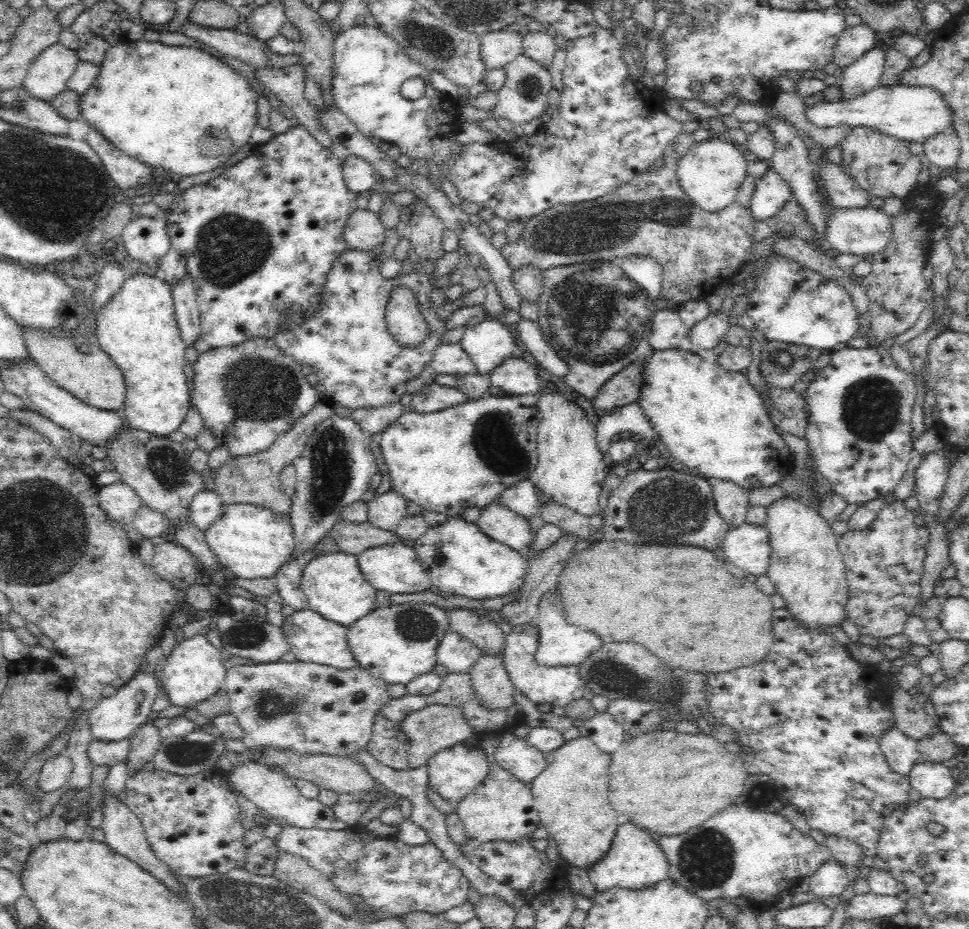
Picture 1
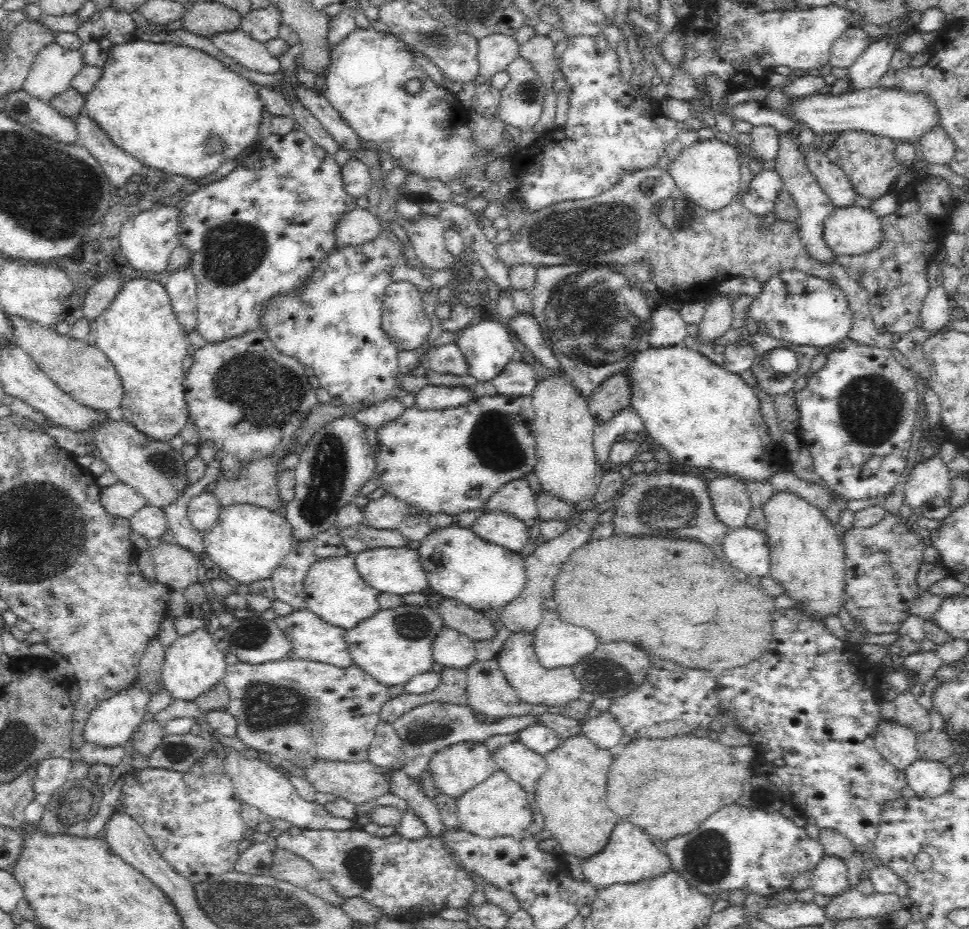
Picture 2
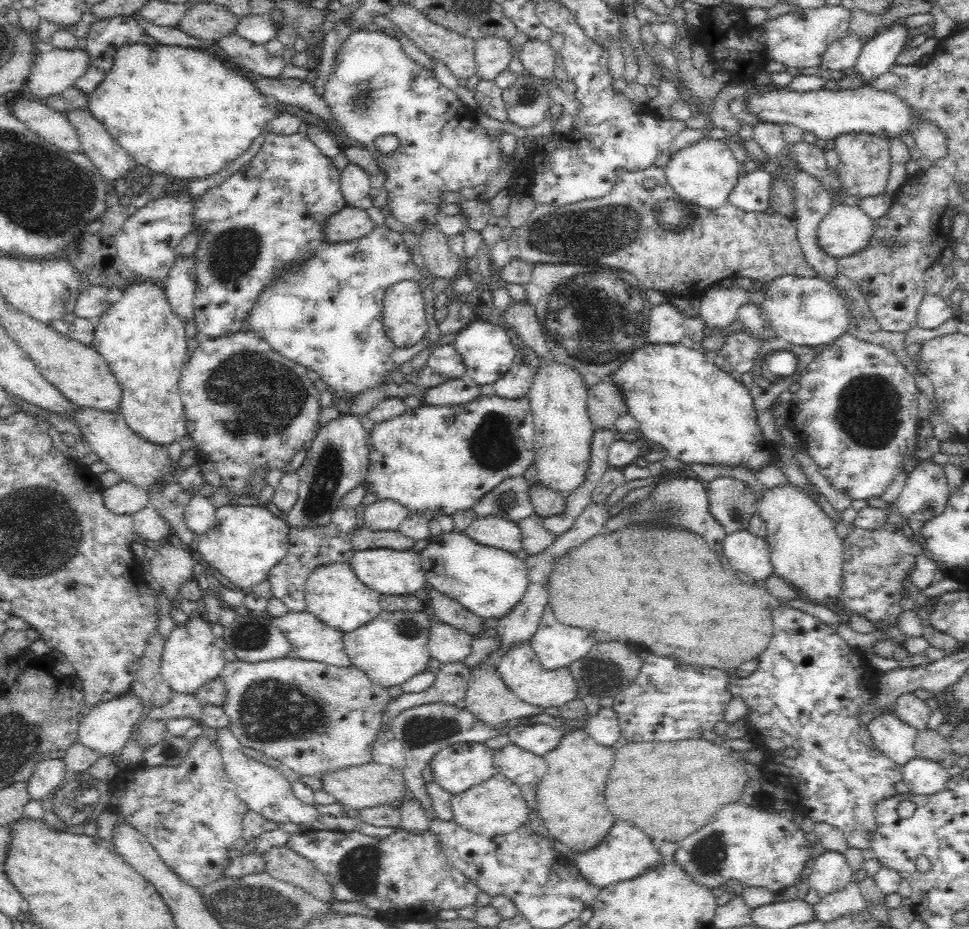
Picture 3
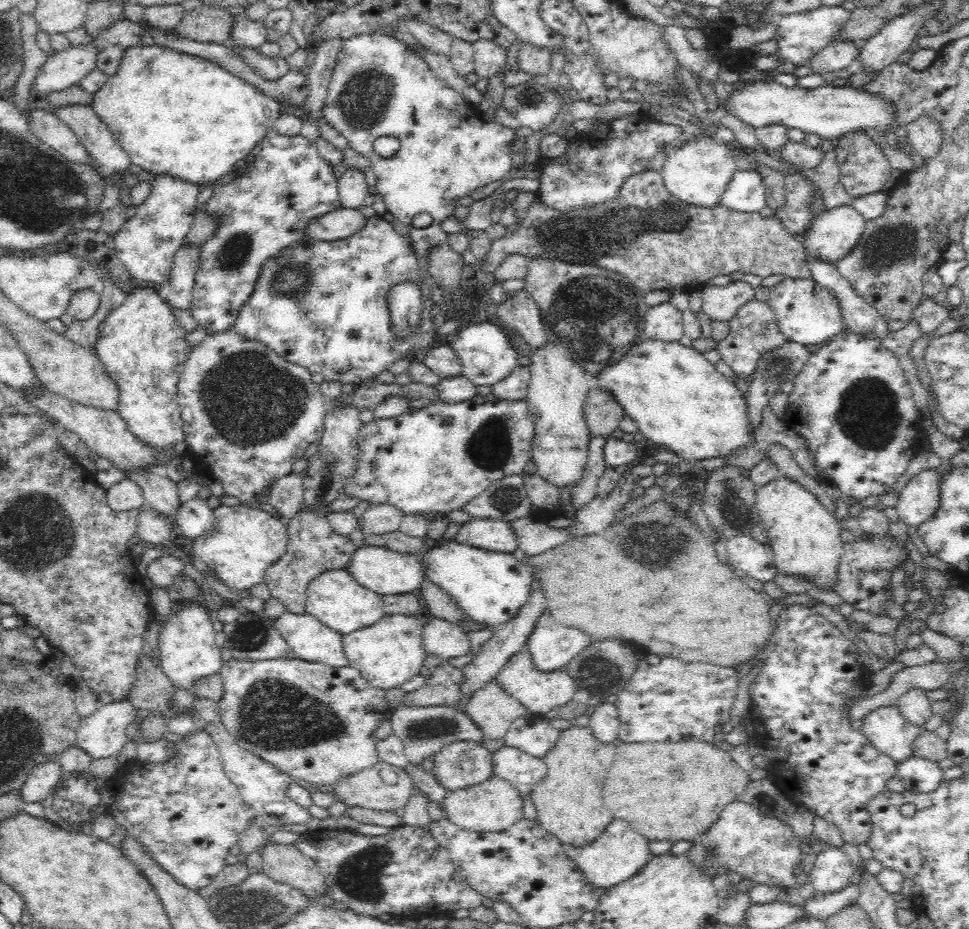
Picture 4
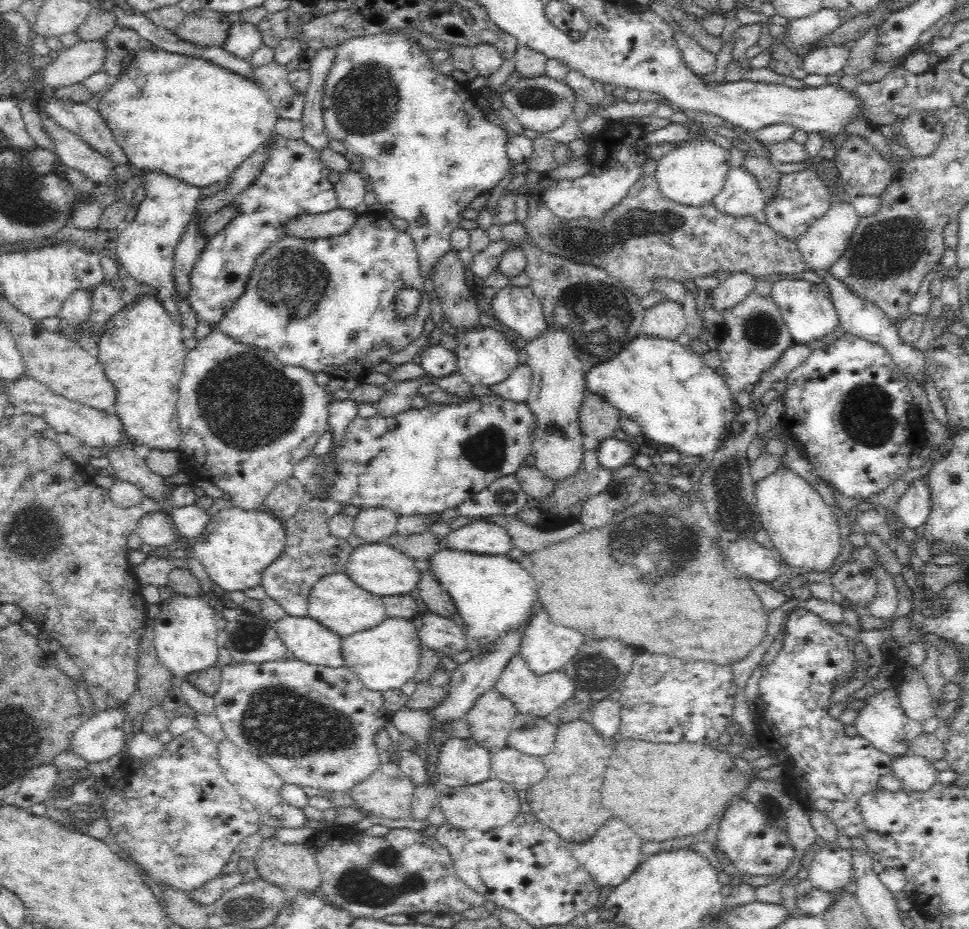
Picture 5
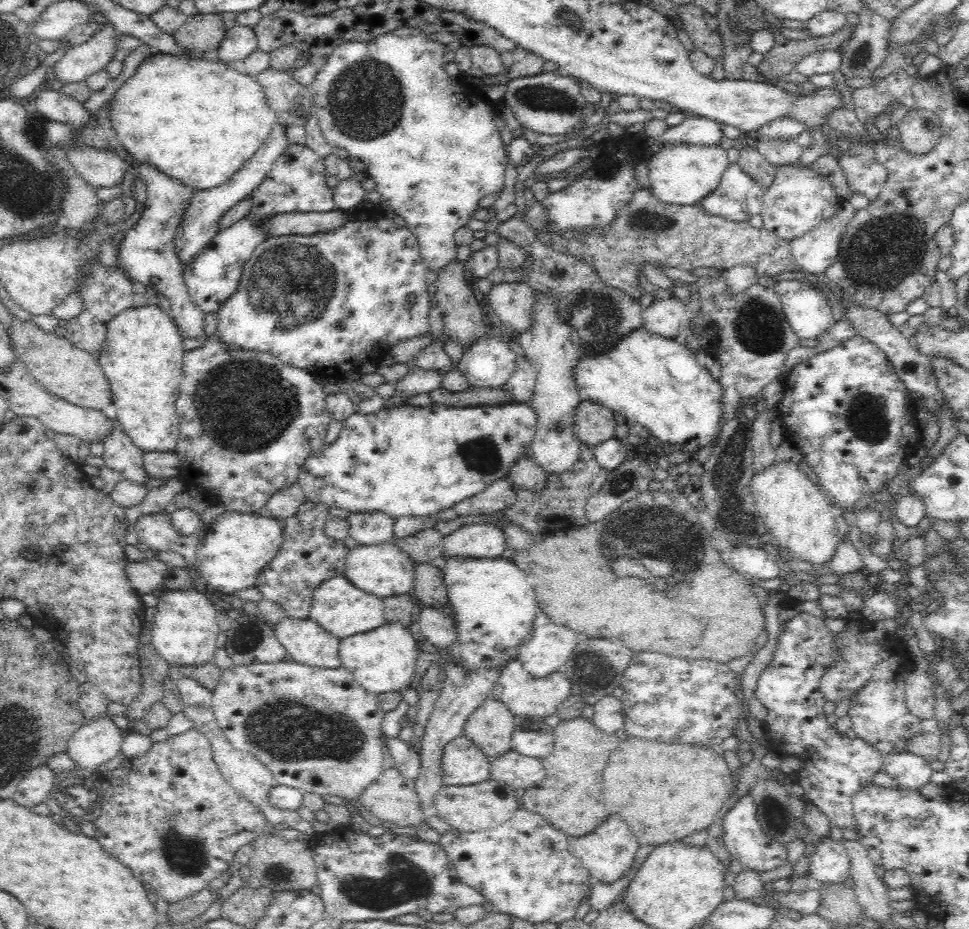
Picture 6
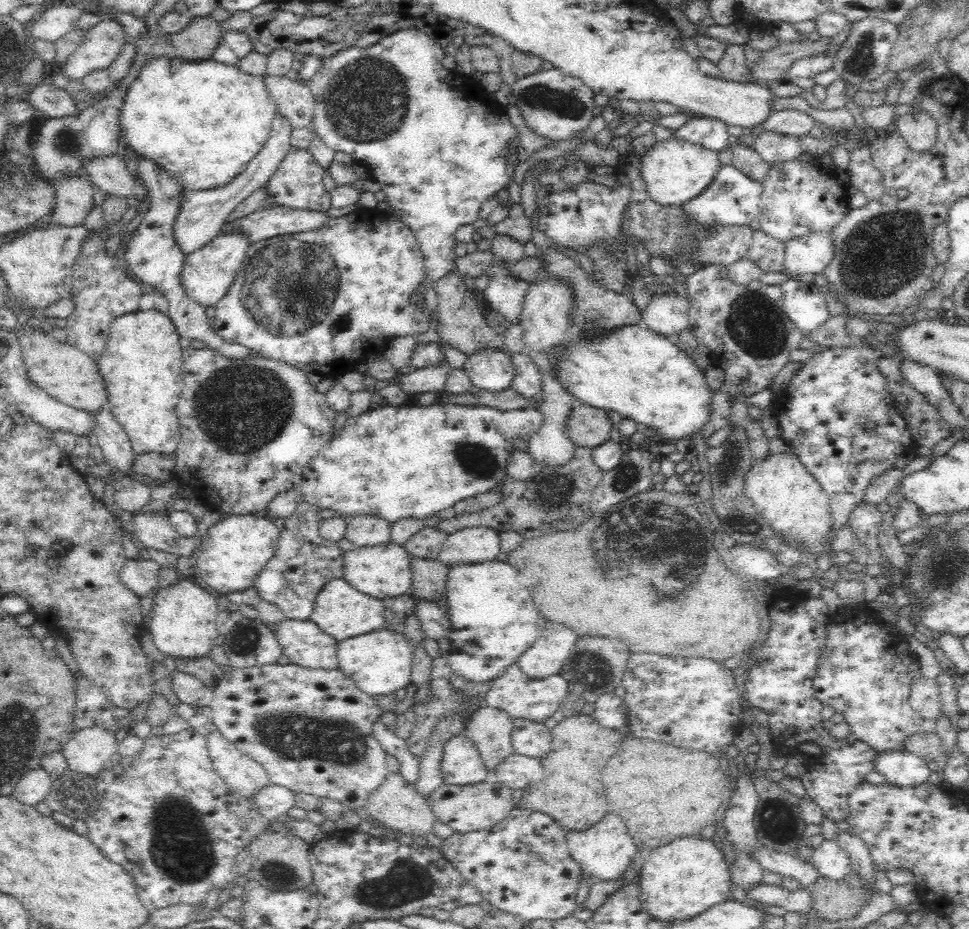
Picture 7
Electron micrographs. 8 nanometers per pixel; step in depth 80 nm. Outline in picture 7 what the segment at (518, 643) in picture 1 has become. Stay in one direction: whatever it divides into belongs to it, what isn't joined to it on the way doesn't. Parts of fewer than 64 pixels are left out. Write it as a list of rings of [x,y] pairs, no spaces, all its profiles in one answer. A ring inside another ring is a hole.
[[[517,664],[506,669],[502,676],[489,683],[483,704],[490,708],[504,711],[514,719],[528,719],[544,723],[547,718],[560,710],[560,704],[568,692],[568,683],[562,675],[550,675],[542,680],[534,680],[524,675]]]

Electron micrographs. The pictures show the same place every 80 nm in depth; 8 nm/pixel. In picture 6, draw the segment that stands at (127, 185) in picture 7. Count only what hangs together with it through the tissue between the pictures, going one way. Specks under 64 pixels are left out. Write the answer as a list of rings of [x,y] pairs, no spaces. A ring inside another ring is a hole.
[[[78,145],[75,149],[70,147],[65,155],[70,164],[78,171],[78,174],[94,189],[114,188],[123,183],[124,175],[127,171],[126,162],[113,151],[96,150],[88,145]]]

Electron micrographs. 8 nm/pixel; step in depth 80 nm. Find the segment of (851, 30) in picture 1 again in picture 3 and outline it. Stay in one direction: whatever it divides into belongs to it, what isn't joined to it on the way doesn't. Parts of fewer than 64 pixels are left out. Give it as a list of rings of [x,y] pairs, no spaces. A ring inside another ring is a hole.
[[[848,35],[832,42],[820,58],[820,68],[836,70],[839,73],[846,70],[846,68],[852,68],[856,64],[864,43],[854,35]]]

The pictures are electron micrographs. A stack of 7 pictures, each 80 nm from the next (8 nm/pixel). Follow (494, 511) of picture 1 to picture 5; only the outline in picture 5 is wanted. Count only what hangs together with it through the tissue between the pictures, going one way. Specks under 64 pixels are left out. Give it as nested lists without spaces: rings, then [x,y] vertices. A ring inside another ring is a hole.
[[[478,519],[451,531],[443,545],[454,551],[490,556],[505,555],[511,549],[510,537],[504,528]]]

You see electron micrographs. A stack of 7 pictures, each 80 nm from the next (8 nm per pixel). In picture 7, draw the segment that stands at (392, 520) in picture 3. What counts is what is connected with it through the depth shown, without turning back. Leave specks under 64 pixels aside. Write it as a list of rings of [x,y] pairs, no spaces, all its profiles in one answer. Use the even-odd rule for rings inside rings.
[[[354,516],[345,520],[344,538],[360,547],[390,543],[391,525],[376,516]]]

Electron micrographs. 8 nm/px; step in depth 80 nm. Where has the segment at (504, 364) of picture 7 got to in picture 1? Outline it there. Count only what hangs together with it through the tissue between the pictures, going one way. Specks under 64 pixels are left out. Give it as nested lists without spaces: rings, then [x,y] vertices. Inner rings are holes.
[[[486,317],[461,334],[460,345],[474,363],[474,373],[480,376],[492,376],[491,372],[514,352],[514,334],[511,327],[501,321],[487,320]]]

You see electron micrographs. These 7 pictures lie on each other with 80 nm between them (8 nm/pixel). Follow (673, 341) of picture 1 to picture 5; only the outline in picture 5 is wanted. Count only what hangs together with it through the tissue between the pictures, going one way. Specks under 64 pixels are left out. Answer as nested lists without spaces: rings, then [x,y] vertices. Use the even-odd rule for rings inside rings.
[[[661,300],[645,309],[641,332],[648,336],[675,340],[685,332],[688,321],[680,303],[672,300]]]

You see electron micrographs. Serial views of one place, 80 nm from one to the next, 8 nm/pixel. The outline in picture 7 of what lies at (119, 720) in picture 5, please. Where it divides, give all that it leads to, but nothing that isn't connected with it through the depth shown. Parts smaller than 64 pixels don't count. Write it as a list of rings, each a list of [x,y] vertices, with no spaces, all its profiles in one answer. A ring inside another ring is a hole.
[[[94,727],[76,731],[61,752],[68,769],[95,777],[108,767],[108,760],[117,752],[117,746],[110,731]]]

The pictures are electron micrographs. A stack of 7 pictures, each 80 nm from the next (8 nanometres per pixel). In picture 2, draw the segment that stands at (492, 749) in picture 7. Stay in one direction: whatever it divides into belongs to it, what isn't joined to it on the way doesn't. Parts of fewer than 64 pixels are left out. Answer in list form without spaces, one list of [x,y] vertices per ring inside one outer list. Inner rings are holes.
[[[496,658],[486,662],[474,662],[467,669],[466,706],[475,713],[492,717],[494,722],[509,716],[524,716],[529,714],[538,716],[545,712],[547,706],[542,704],[528,704],[517,698],[515,690],[506,681],[504,673],[500,671]]]

